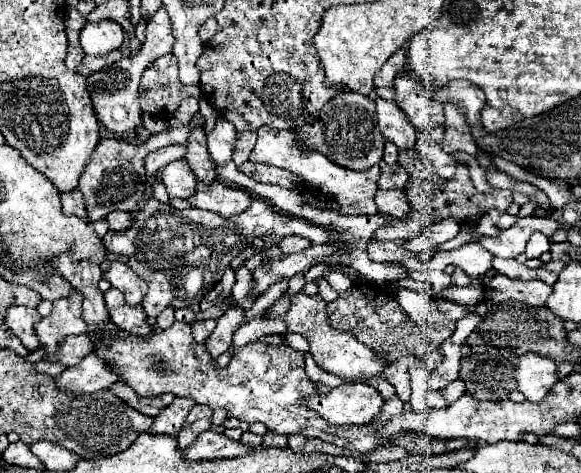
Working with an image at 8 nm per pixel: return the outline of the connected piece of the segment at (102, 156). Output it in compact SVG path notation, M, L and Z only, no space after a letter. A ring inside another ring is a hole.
M197 113L191 119L188 125L179 128L169 128L163 133L151 135L151 139L145 145L131 145L127 141L121 139L101 139L97 143L97 147L91 153L89 163L85 165L83 173L79 175L79 189L83 191L85 197L85 209L87 209L87 217L91 221L101 221L107 217L107 213L111 211L133 211L137 207L137 203L143 197L145 191L145 173L143 173L143 159L147 153L163 149L171 143L185 143L191 129L195 127L203 127L205 124L202 116Z

